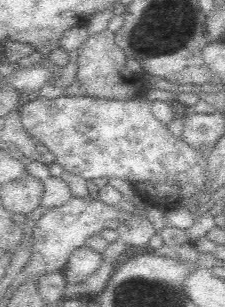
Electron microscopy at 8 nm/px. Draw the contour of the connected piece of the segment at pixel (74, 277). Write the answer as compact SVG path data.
M82 245L77 248L69 258L69 262L64 272L67 283L81 284L90 277L103 263L101 250L96 250L88 246Z

